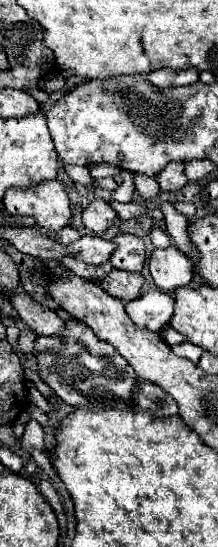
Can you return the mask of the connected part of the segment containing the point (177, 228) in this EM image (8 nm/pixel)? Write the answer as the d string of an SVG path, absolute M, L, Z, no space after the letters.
M162 202L162 212L164 212L164 218L166 218L166 230L168 234L172 236L172 240L176 242L178 250L182 250L186 256L192 256L194 248L188 240L188 224L190 224L190 218L186 218L184 214L180 214L170 202Z

